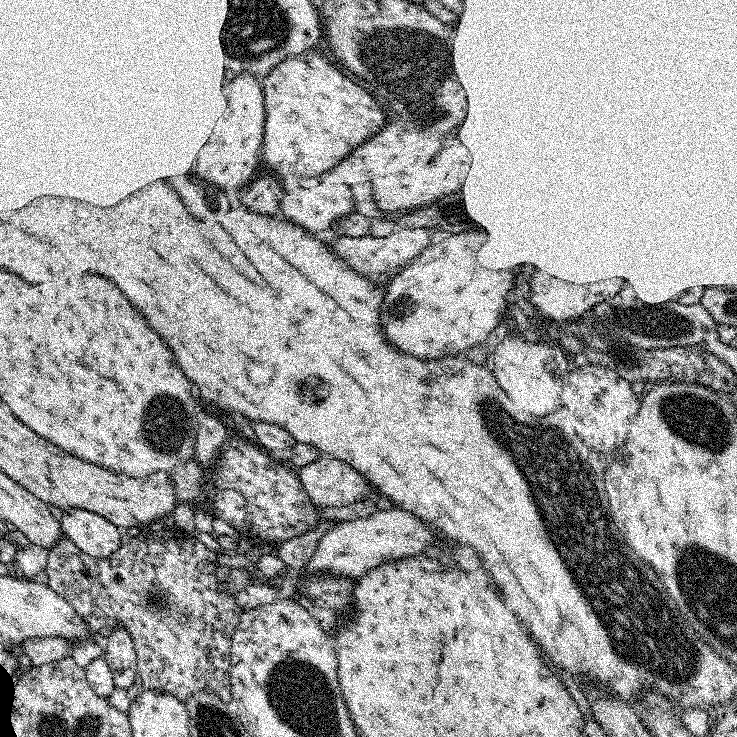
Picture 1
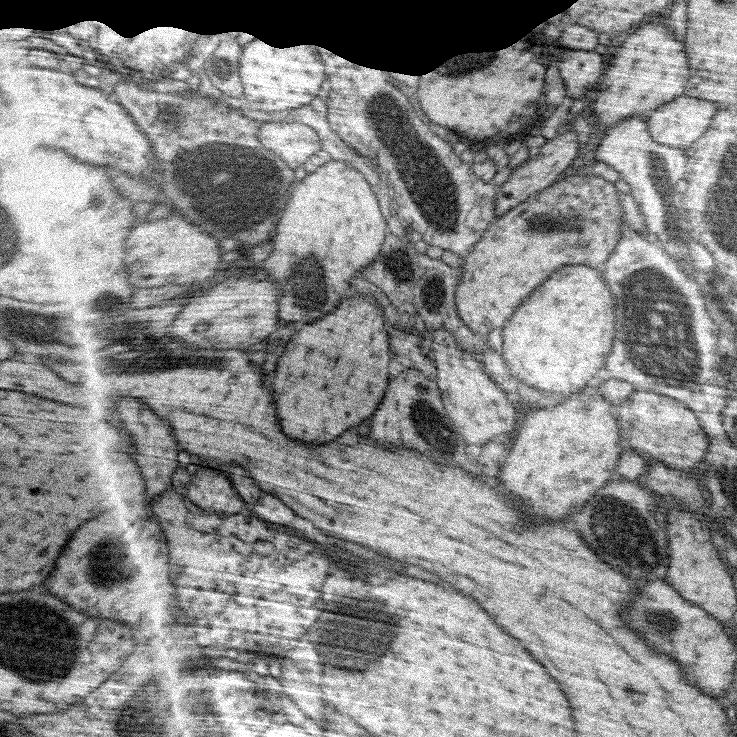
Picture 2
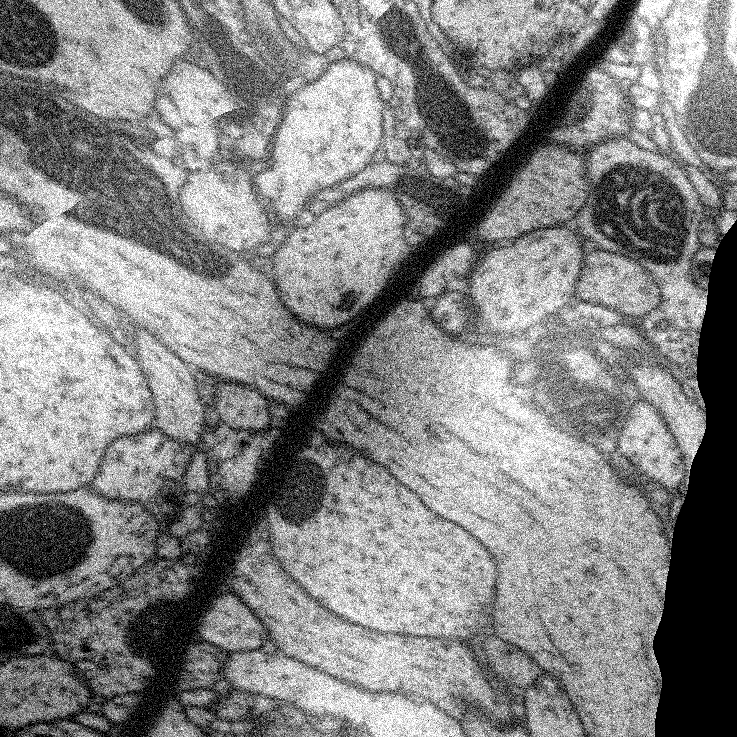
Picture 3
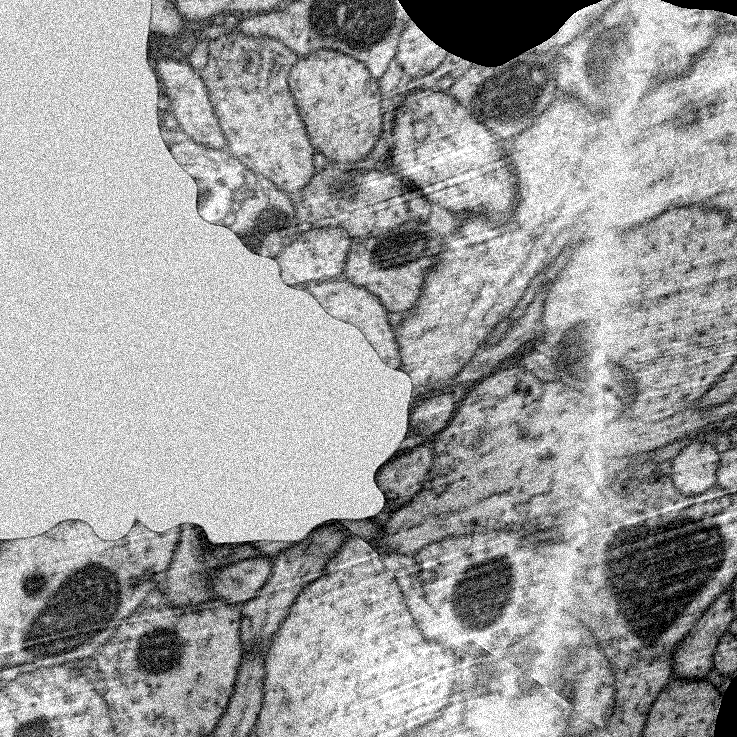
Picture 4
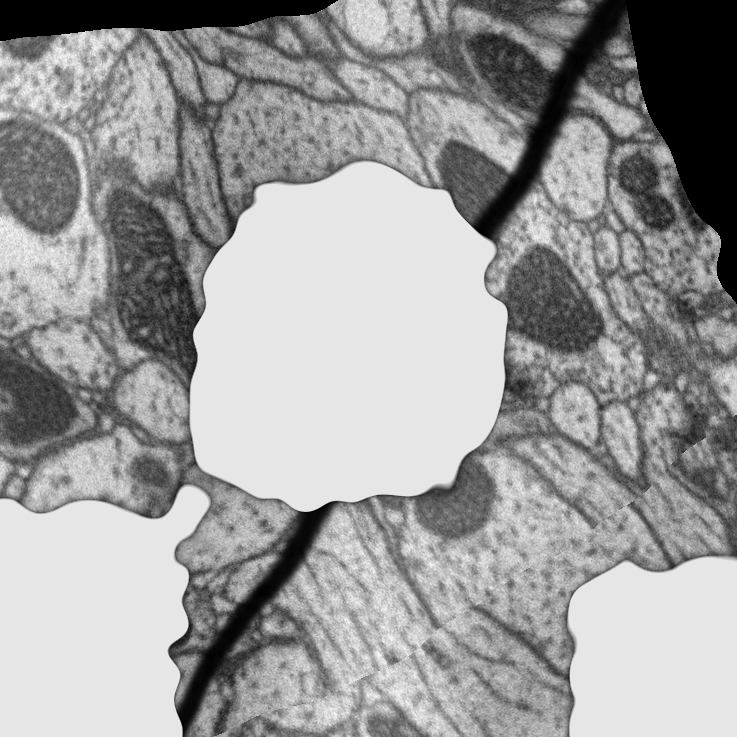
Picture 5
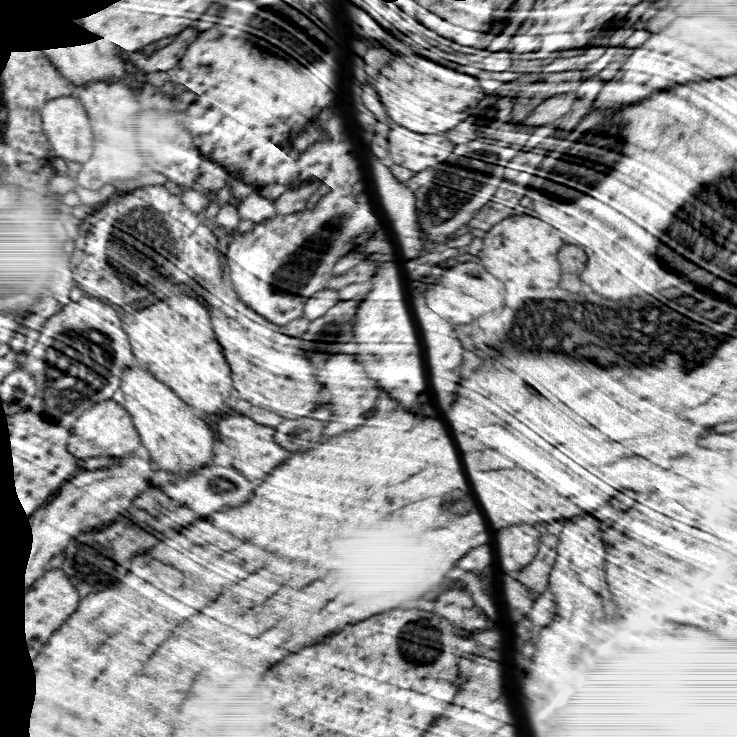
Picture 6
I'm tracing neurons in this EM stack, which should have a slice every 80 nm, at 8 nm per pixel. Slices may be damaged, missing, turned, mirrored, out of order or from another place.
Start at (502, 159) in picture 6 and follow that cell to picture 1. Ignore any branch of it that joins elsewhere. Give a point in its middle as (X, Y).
(637, 316)

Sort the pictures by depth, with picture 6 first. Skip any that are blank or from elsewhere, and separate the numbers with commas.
6, 1, 3, 5, 2, 4

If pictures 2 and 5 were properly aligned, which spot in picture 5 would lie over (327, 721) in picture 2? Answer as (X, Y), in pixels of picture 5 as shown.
(548, 458)

